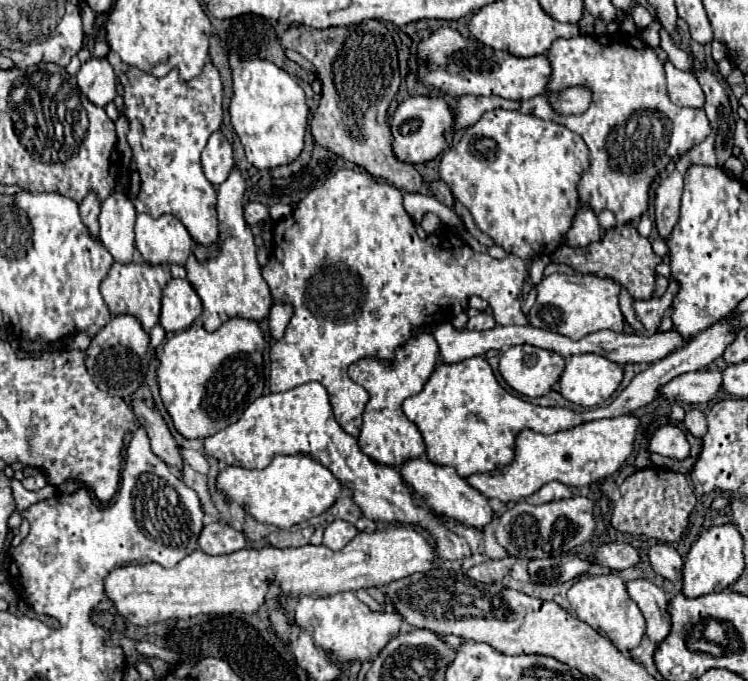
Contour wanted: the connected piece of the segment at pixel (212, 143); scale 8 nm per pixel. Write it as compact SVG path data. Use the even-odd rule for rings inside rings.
M215 131L209 137L205 149L201 151L201 165L207 181L213 185L221 185L229 177L235 165L233 147L229 145L229 141L221 131Z

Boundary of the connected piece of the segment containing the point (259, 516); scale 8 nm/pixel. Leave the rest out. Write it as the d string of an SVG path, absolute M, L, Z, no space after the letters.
M275 455L265 469L245 469L227 467L217 477L217 489L227 497L237 501L249 515L257 521L289 529L311 517L325 513L335 505L343 485L333 473L307 455Z

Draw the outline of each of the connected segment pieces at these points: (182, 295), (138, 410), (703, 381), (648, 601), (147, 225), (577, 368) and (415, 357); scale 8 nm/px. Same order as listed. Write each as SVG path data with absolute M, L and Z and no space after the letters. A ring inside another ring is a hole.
M171 279L163 287L159 325L167 333L187 329L203 311L201 299L187 279Z
M133 401L133 411L139 417L139 425L145 427L149 439L151 439L151 449L153 453L167 463L169 467L183 469L183 457L181 457L181 447L175 443L165 419L151 407L147 407L143 401Z
M701 369L701 371L679 375L671 383L663 385L659 393L665 395L667 399L675 399L687 405L707 403L721 393L721 371Z
M635 579L627 583L627 593L639 605L647 621L647 637L653 639L655 645L659 645L661 639L669 635L669 627L671 627L665 591L647 579Z
M137 215L135 245L141 257L151 265L183 265L191 253L193 239L183 223L173 215L161 215L157 219Z
M595 353L571 355L565 363L565 371L559 379L559 393L567 401L571 401L579 407L599 407L599 405L605 405L607 399L615 393L621 379L623 379L623 369L617 363L613 363L601 355L595 355Z
M419 333L395 349L395 357L391 359L391 363L369 357L369 359L359 359L355 365L349 367L349 377L369 393L369 403L365 405L365 411L363 411L359 447L373 461L377 461L381 465L397 467L399 463L403 463L407 459L417 459L423 455L423 451L425 451L423 437L421 437L417 425L413 421L409 421L405 417L405 413L401 411L401 403L407 397L419 393L423 389L423 385L427 383L429 375L435 369L435 361L439 361L439 357L441 357L441 351L439 351L435 337L429 333Z

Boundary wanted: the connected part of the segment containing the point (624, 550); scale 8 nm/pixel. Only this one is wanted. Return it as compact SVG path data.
M609 543L597 551L593 561L597 565L607 565L613 571L621 571L633 567L639 561L639 555L629 543Z

